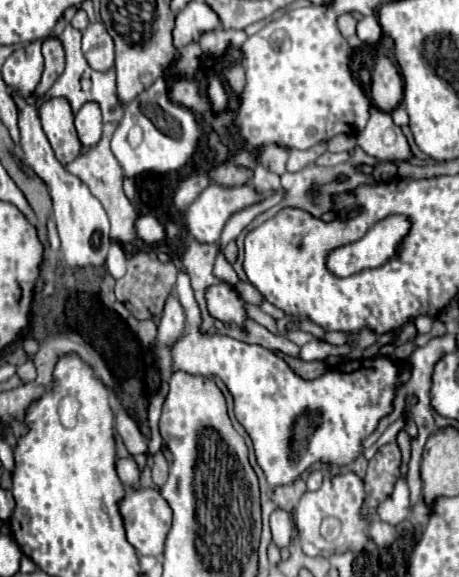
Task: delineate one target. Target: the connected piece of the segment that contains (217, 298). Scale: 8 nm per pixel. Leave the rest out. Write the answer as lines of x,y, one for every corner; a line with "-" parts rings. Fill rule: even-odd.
214,284
206,288
206,304
212,318
220,320
224,326
238,326
244,330
248,314
244,308
244,300
238,296
238,292
226,284

